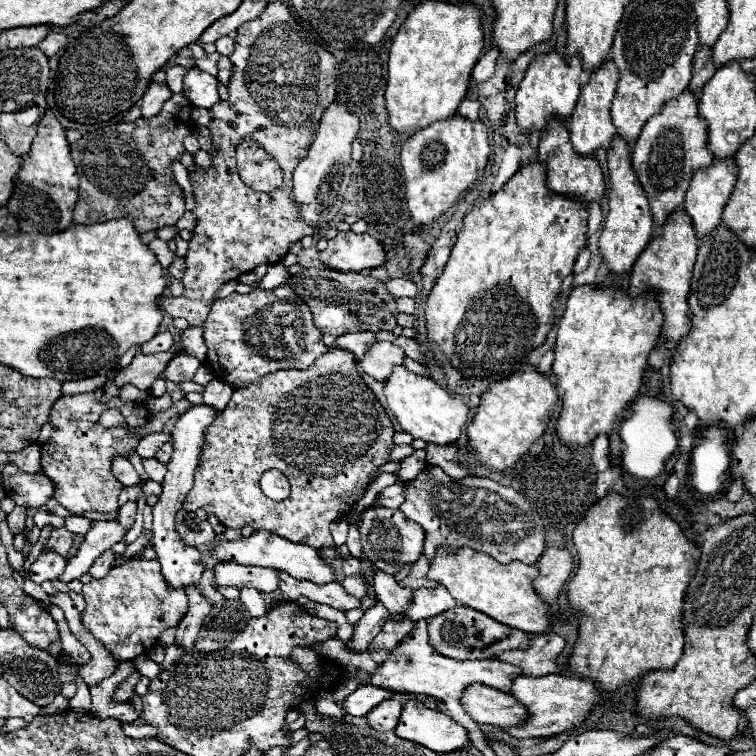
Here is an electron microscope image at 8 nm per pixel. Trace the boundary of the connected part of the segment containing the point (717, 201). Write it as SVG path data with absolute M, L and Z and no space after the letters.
M732 158L728 162L714 162L710 168L698 170L694 174L692 186L688 188L688 194L684 200L684 210L692 218L692 226L694 226L698 240L702 240L708 234L712 234L714 230L718 230L720 216L722 216L722 210L724 210L724 206L734 190L734 182L736 182L736 166L734 166Z

